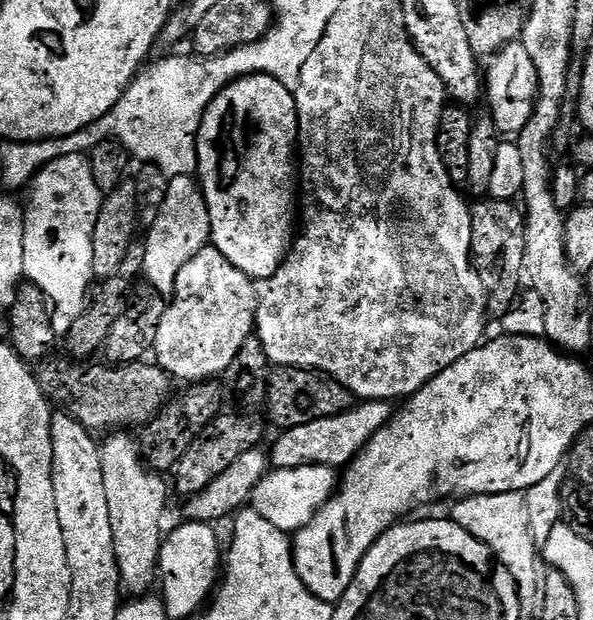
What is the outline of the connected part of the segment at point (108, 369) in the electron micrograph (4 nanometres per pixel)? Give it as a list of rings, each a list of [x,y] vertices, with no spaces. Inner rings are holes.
[[[54,359],[43,360],[37,366],[39,387],[45,391],[47,398],[55,402],[58,400],[63,410],[91,431],[130,431],[133,430],[133,425],[145,427],[163,409],[171,396],[171,378],[157,363],[146,365],[147,362],[141,360],[130,365],[74,363],[74,366],[70,366],[52,360]]]

